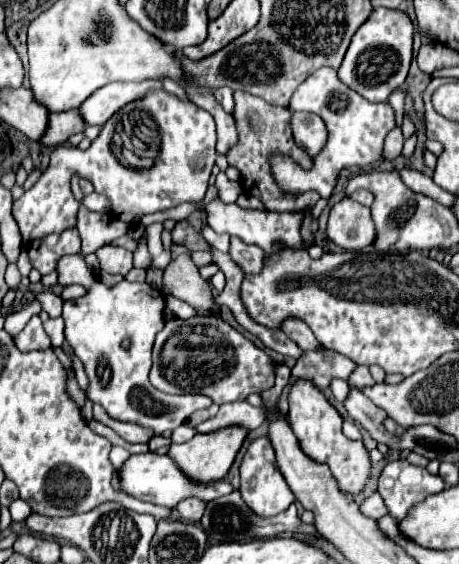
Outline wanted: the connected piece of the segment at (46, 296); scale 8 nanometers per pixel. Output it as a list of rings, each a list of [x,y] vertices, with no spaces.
[[[42,291],[42,293],[36,295],[36,299],[40,299],[44,311],[50,315],[50,319],[60,317],[60,313],[62,313],[62,299],[58,295],[54,295],[52,291]]]

